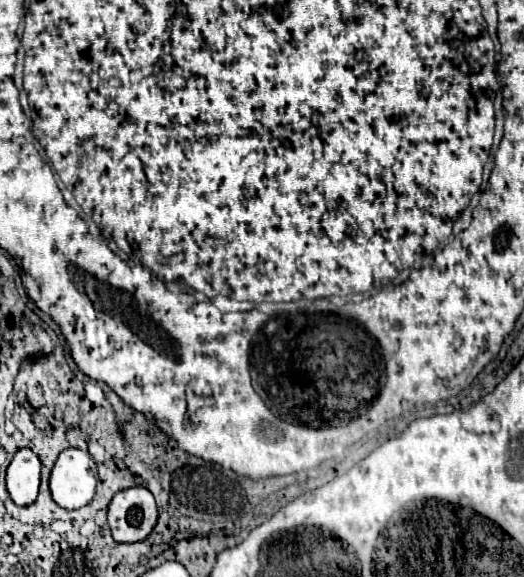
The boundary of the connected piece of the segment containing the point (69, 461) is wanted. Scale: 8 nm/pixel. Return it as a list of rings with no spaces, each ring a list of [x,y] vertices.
[[[67,448],[51,470],[53,500],[65,510],[87,506],[97,490],[97,466],[89,452]]]

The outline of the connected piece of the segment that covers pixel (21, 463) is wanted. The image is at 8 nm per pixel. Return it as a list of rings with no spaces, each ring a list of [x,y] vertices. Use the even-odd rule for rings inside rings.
[[[19,450],[7,468],[7,490],[17,506],[29,506],[39,494],[41,462],[31,450]]]

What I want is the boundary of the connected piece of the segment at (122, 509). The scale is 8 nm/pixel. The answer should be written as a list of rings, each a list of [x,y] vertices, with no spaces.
[[[135,486],[121,490],[109,504],[109,526],[117,542],[143,542],[157,524],[157,504],[153,494]]]

